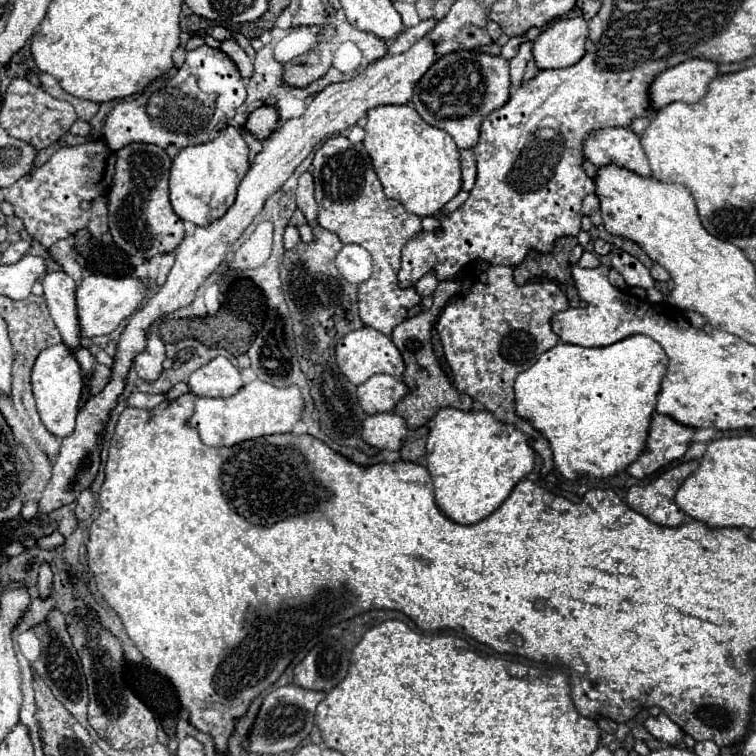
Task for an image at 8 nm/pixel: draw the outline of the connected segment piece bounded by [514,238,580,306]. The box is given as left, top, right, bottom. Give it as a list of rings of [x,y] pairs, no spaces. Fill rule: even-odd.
[[[560,238],[554,246],[556,254],[540,254],[532,250],[522,264],[514,270],[514,280],[518,286],[532,282],[532,280],[558,280],[560,286],[566,286],[566,296],[570,306],[580,306],[580,298],[576,288],[572,286],[572,274],[570,274],[570,262],[568,256],[572,248],[576,246],[576,238]]]

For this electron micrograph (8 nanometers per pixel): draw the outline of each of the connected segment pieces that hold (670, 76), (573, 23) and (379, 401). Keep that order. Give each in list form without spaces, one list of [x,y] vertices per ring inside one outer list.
[[[686,60],[674,68],[664,70],[654,78],[648,88],[650,110],[658,112],[660,108],[672,102],[696,104],[704,98],[708,84],[718,76],[718,64],[710,60]]]
[[[560,18],[552,22],[532,44],[538,70],[568,68],[584,56],[588,24],[584,18]]]
[[[376,374],[368,382],[358,386],[356,396],[358,396],[358,404],[362,406],[362,410],[368,416],[372,416],[378,412],[390,412],[394,404],[402,400],[406,392],[408,388],[400,380],[388,374]]]

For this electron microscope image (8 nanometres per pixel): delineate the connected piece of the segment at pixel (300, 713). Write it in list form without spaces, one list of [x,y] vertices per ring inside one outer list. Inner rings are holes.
[[[296,684],[280,686],[274,692],[270,692],[264,698],[264,704],[260,708],[260,714],[256,718],[250,738],[244,740],[246,750],[258,752],[258,754],[280,754],[286,750],[294,750],[298,744],[302,744],[310,736],[310,730],[314,726],[316,706],[324,700],[324,696],[326,692],[308,690]]]

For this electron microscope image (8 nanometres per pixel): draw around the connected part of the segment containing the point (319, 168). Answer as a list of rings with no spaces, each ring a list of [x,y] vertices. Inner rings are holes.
[[[332,136],[328,138],[314,154],[314,182],[316,182],[316,202],[318,202],[318,224],[330,232],[334,232],[346,244],[358,244],[366,248],[372,256],[372,276],[358,286],[358,314],[364,326],[374,328],[386,336],[406,318],[408,310],[414,308],[422,298],[414,292],[414,288],[400,288],[398,286],[398,270],[400,270],[400,250],[408,238],[422,230],[422,220],[404,210],[404,206],[396,200],[386,198],[382,192],[380,180],[372,168],[370,154],[364,146],[352,144],[346,136]]]

